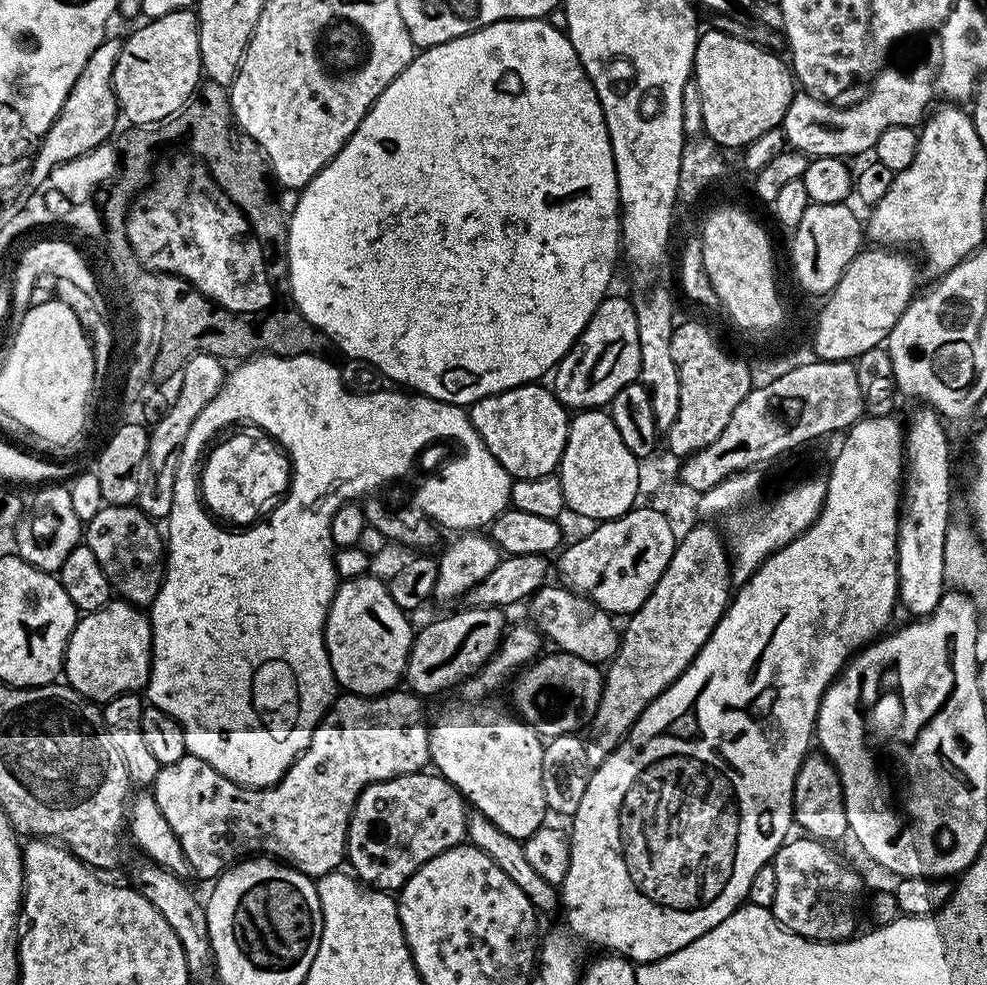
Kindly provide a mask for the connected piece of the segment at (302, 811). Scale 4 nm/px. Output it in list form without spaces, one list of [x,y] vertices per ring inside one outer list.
[[[393,690],[384,693],[383,696],[353,696],[344,694],[333,703],[332,707],[324,713],[324,719],[317,724],[312,732],[312,740],[308,744],[308,749],[293,762],[286,770],[286,774],[271,788],[245,788],[243,784],[235,784],[230,778],[218,774],[214,766],[202,762],[202,758],[186,755],[178,762],[165,764],[158,770],[158,778],[150,785],[152,797],[158,802],[166,822],[170,822],[170,830],[178,838],[182,846],[182,854],[186,854],[186,862],[190,862],[192,872],[200,875],[202,879],[212,882],[217,879],[225,870],[232,867],[233,864],[251,857],[253,854],[263,854],[277,862],[283,862],[290,868],[304,873],[306,876],[319,878],[325,876],[328,872],[337,871],[345,863],[346,853],[348,851],[348,823],[352,817],[352,811],[356,805],[356,800],[362,794],[362,790],[368,784],[389,780],[395,776],[405,776],[411,772],[422,772],[429,767],[432,759],[432,750],[430,748],[431,735],[429,721],[424,721],[425,701],[417,696],[411,690]]]

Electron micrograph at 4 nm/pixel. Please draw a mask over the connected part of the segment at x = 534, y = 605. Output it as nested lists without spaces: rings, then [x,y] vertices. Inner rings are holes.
[[[545,584],[529,597],[527,608],[536,630],[543,637],[549,637],[559,651],[572,653],[583,661],[600,666],[609,663],[620,647],[620,632],[612,622],[613,617],[587,597],[563,585]]]

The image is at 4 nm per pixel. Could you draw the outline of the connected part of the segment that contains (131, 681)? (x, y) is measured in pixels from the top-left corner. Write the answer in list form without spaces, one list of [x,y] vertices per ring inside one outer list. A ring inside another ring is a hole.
[[[116,598],[109,602],[105,608],[99,608],[93,612],[83,613],[83,615],[77,619],[74,630],[68,639],[68,648],[64,651],[64,666],[62,669],[62,676],[68,687],[74,689],[75,692],[89,702],[107,702],[114,699],[115,696],[120,696],[123,694],[123,692],[139,693],[141,689],[147,685],[148,675],[152,669],[152,621],[147,615],[145,615],[145,613],[143,616],[143,614],[140,612],[143,611],[141,611],[139,607],[133,606],[125,602],[123,599]]]

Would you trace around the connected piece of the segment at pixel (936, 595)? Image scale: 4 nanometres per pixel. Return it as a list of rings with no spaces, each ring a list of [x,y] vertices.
[[[920,406],[912,416],[912,421],[906,424],[906,483],[902,488],[902,511],[900,514],[900,529],[896,532],[896,573],[900,581],[896,587],[899,603],[909,612],[912,618],[927,618],[935,612],[938,602],[946,591],[943,580],[943,548],[946,546],[946,530],[952,510],[952,456],[948,453],[948,436],[944,433],[945,421],[939,412],[931,406]]]

